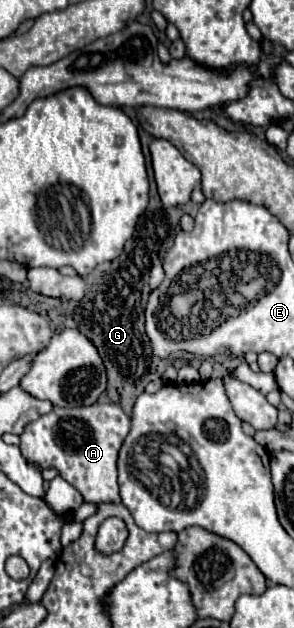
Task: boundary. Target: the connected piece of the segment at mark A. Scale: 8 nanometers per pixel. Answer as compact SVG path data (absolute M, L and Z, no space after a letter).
M94 403L90 407L58 409L52 407L48 415L38 417L20 435L20 449L24 457L38 463L42 469L56 467L66 481L70 481L90 503L120 503L118 501L118 449L130 431L130 417L120 405Z

